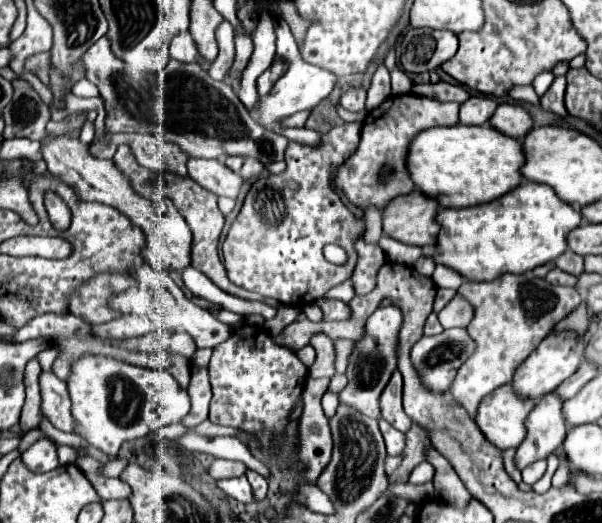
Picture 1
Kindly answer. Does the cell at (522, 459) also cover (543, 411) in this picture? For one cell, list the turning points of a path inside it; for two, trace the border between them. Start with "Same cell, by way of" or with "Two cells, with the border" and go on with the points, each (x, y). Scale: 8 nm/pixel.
Same cell, by way of (527, 450)

